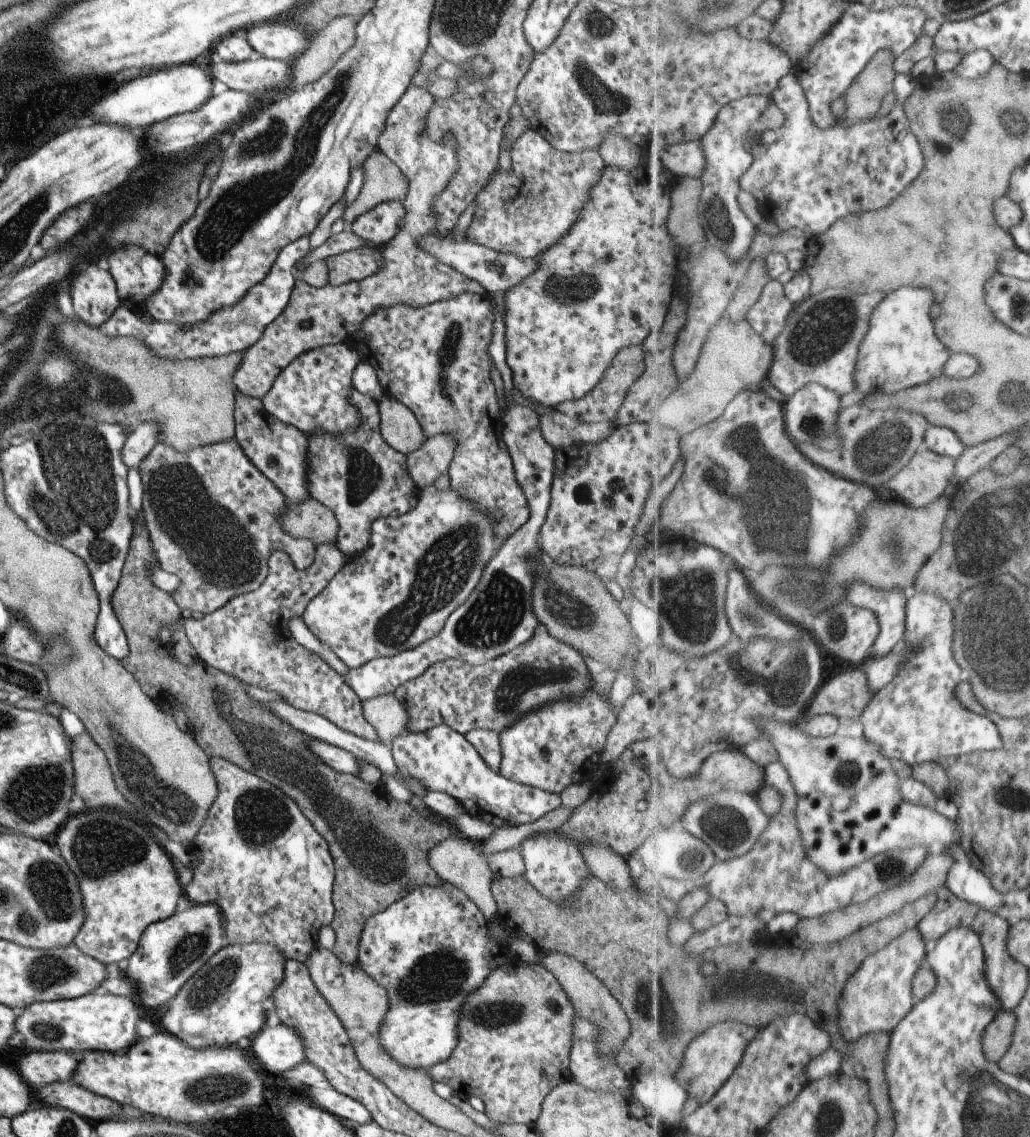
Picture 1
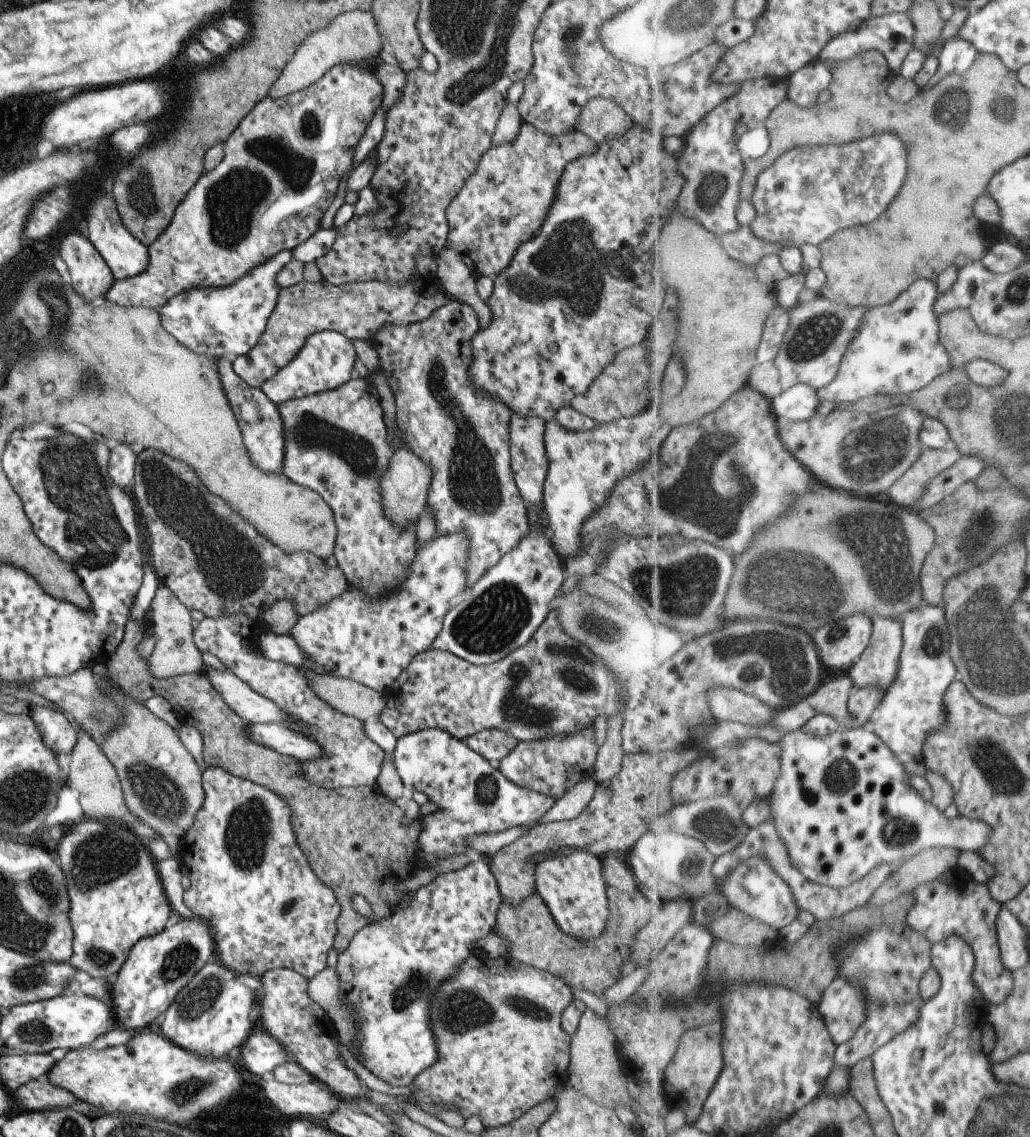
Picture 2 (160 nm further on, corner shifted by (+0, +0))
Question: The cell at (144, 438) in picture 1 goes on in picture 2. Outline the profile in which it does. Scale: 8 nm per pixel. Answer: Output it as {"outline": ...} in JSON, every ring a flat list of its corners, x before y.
{"outline":[[114,443,109,448,109,460,107,460,107,474,113,480,113,484,121,490,127,490,131,493,135,456,137,456,137,447,129,444]]}

